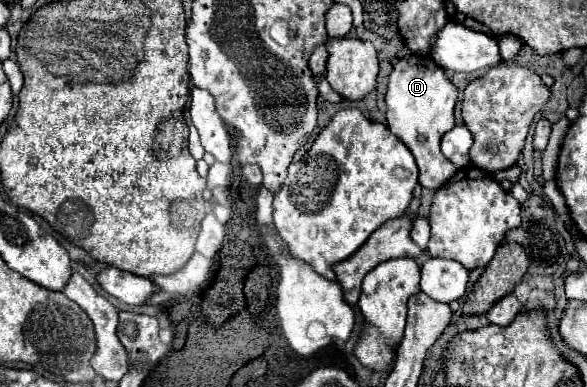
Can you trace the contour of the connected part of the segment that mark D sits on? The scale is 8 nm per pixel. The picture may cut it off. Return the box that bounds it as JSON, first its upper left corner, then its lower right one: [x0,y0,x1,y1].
[386,54,458,188]

